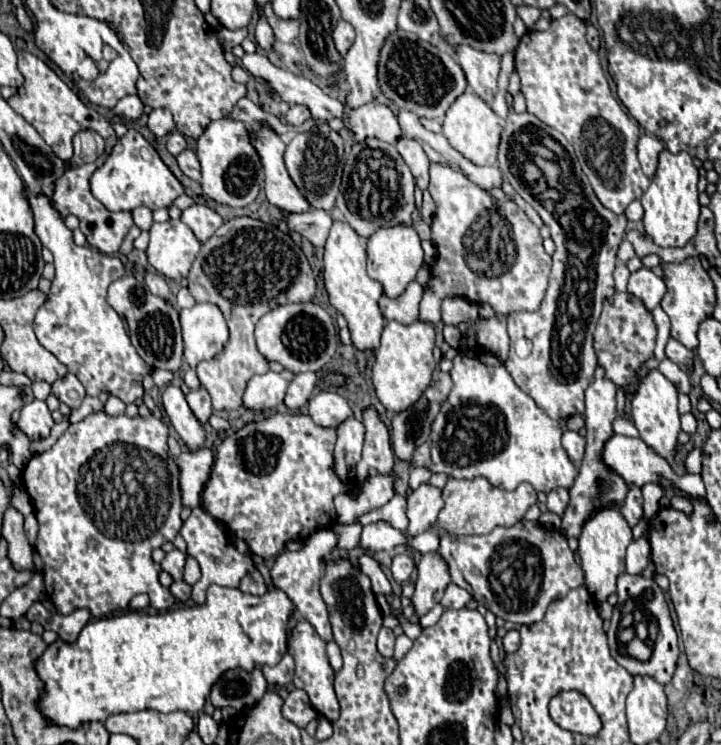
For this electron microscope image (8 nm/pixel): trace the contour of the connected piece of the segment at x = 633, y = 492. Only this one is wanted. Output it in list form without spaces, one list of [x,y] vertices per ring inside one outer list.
[[[630,486],[630,492],[628,492],[620,512],[626,518],[630,528],[634,528],[640,522],[640,518],[642,518],[642,494],[640,494],[638,486]]]

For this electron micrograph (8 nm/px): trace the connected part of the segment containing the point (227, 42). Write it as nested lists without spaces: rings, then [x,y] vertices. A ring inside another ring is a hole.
[[[222,27],[219,29],[217,35],[223,49],[225,51],[231,51],[235,46],[241,45],[243,40],[247,37],[248,31],[246,28],[231,31]]]

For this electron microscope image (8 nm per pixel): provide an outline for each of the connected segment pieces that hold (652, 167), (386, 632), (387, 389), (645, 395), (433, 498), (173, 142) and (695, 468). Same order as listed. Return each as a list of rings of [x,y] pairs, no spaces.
[[[642,134],[636,148],[638,148],[638,162],[640,162],[642,172],[648,178],[652,178],[652,174],[656,172],[656,166],[658,166],[658,154],[664,148],[662,142],[654,134]]]
[[[382,628],[380,634],[378,634],[378,652],[384,656],[384,658],[390,658],[392,652],[394,652],[394,634],[390,628]]]
[[[396,320],[386,322],[380,348],[376,350],[376,362],[372,368],[372,384],[376,388],[378,400],[384,404],[386,410],[390,412],[406,410],[428,388],[432,372],[436,368],[436,360],[432,356],[434,348],[435,330],[430,324],[422,320],[416,320],[410,326],[400,324]]]
[[[650,370],[644,376],[636,396],[632,398],[632,422],[638,428],[640,438],[668,462],[674,460],[676,456],[678,434],[680,434],[680,414],[676,408],[678,404],[676,398],[678,398],[676,386],[666,376],[662,376],[658,370]]]
[[[424,482],[418,490],[414,490],[408,496],[408,532],[410,536],[418,536],[426,530],[430,530],[438,518],[438,512],[442,510],[442,490]]]
[[[172,130],[170,134],[168,134],[168,152],[172,154],[172,156],[178,156],[184,148],[186,148],[186,140],[184,140],[184,136],[178,132],[178,130]]]
[[[692,450],[686,458],[686,470],[688,472],[694,472],[694,474],[700,474],[702,470],[702,452],[700,450]]]

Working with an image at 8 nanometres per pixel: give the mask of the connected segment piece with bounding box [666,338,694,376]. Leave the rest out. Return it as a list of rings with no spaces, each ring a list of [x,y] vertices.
[[[670,338],[668,340],[668,344],[666,344],[666,356],[672,360],[672,362],[676,362],[688,376],[692,374],[692,356],[694,356],[694,352],[692,350],[688,350],[686,346],[682,346],[678,340],[674,340],[674,338]]]

